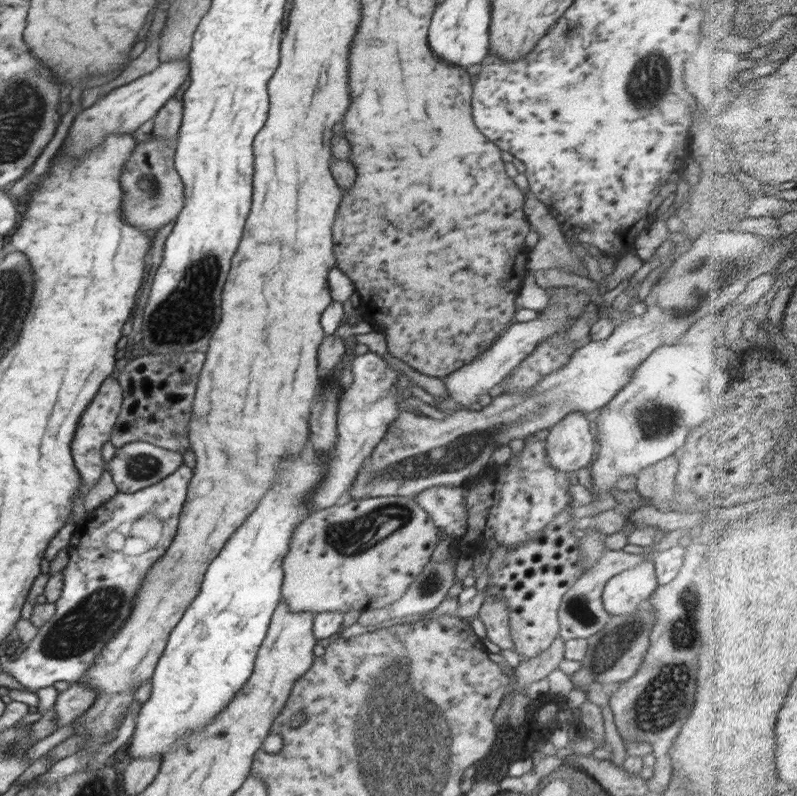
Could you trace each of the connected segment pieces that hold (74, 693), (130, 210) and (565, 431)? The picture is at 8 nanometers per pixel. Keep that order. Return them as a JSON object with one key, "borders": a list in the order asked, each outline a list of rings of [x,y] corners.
{"borders":[[[[81,682],[72,683],[68,689],[59,692],[54,705],[58,728],[70,724],[85,713],[94,699],[95,690]]],[[[152,136],[148,142],[138,142],[137,147],[133,150],[128,160],[127,169],[121,174],[119,184],[123,192],[121,202],[121,216],[127,224],[137,226],[140,230],[148,232],[148,230],[158,231],[168,222],[177,220],[177,216],[181,213],[184,206],[184,183],[176,172],[175,168],[175,147],[176,141],[163,141],[158,137]]],[[[572,412],[552,426],[544,440],[549,463],[566,472],[590,466],[597,450],[594,426],[582,412]]]]}

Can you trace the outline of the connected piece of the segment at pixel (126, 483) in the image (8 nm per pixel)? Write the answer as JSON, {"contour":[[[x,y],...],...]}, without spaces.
{"contour":[[[135,441],[120,447],[108,465],[118,493],[138,492],[152,484],[159,483],[183,465],[183,454],[162,449],[147,441]]]}

